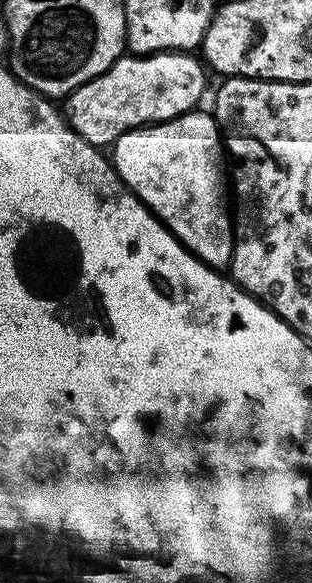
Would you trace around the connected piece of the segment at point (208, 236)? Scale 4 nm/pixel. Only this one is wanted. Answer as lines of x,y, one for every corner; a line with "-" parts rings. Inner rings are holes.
193,111
191,113
184,113
182,116
175,117
169,121
153,123
139,129
129,129
128,132
122,134
111,146
110,160
113,169
115,169
116,174
120,176
121,181
127,185
128,190
130,190
134,196
137,197
195,257
198,258
198,260
210,266
214,271
224,271
227,270
232,263
232,217
230,216
229,202
227,205
227,203
224,202
223,195
220,194
220,153
222,157
222,138
220,129
216,126
216,118
212,116
211,112
200,112
201,111

